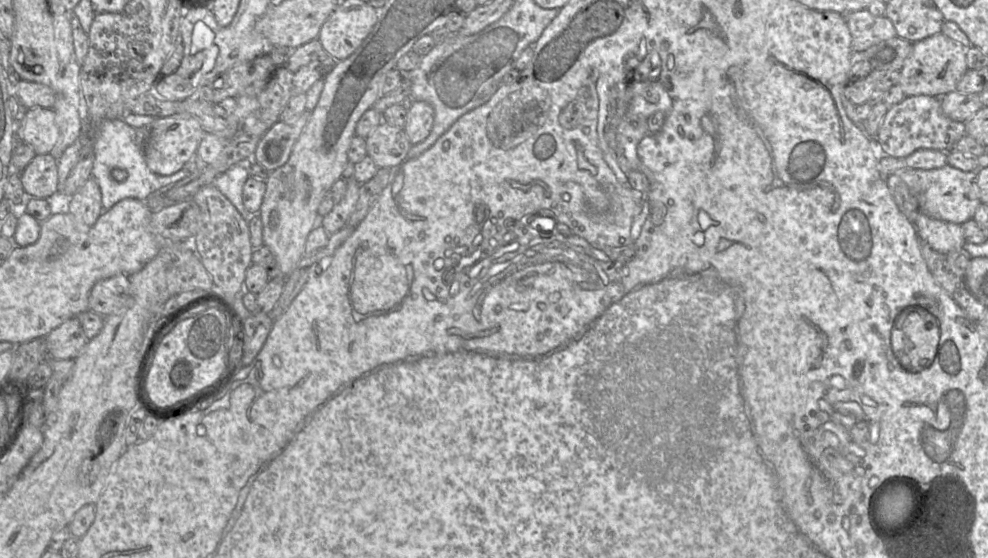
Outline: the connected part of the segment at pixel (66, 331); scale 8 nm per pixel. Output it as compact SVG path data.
M77 317L52 330L45 340L48 355L57 360L75 360L89 341Z

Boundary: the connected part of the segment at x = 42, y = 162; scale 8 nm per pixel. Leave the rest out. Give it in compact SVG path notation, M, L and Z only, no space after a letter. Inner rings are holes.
M50 153L36 154L20 178L27 195L46 199L59 191L58 160Z

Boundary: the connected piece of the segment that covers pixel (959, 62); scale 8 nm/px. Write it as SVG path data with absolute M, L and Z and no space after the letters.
M940 32L914 43L912 53L900 69L898 84L906 97L922 94L941 97L956 90L967 70L967 48Z

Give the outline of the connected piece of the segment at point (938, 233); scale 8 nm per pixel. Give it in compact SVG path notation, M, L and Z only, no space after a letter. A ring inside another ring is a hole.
M919 213L913 222L921 241L941 253L962 250L966 240L961 224L947 222Z

